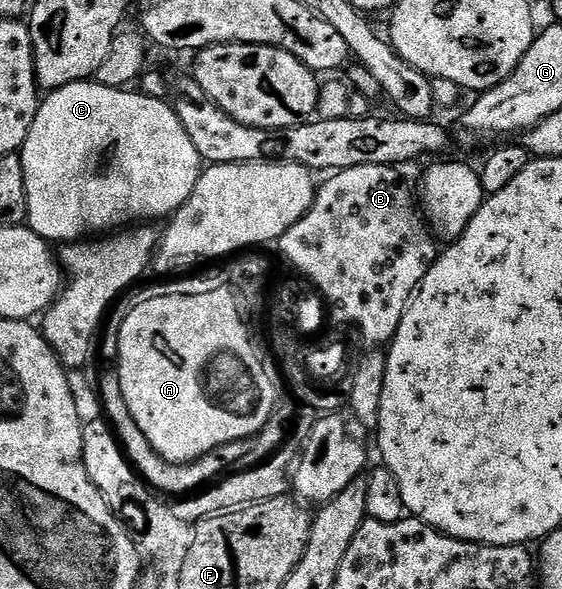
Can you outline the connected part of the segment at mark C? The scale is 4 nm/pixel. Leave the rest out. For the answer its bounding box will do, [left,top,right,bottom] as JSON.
[21,79,201,243]

